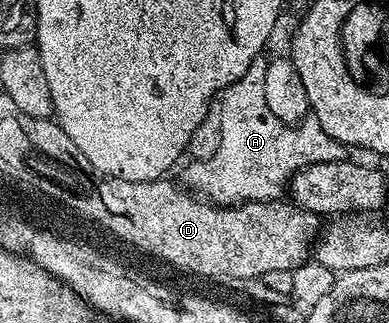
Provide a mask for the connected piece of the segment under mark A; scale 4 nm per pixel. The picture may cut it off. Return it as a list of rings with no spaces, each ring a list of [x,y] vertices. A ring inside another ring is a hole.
[[[258,62],[251,63],[246,73],[233,85],[223,88],[217,106],[221,109],[221,145],[217,145],[217,153],[213,153],[213,157],[188,162],[187,172],[182,179],[186,190],[204,200],[220,205],[264,203],[280,198],[288,190],[292,177],[301,169],[344,158],[343,144],[329,137],[329,133],[321,129],[314,117],[302,119],[294,125],[282,123],[273,117],[269,105],[265,105],[265,66]]]

